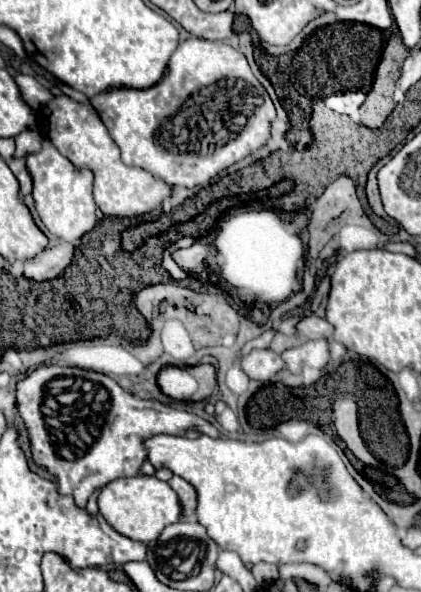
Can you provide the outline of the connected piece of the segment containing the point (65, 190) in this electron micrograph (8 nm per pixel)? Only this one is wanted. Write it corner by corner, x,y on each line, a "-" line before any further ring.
47,139
39,153
27,155
27,171
33,179
33,203
43,225
59,239
77,241
81,235
91,231
97,223
95,201
91,195
93,173
87,169
75,169

